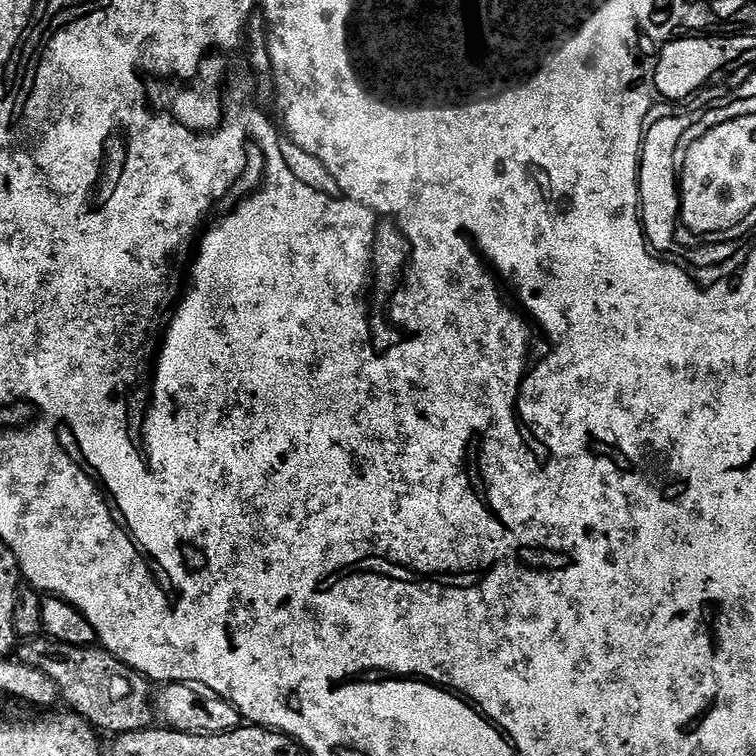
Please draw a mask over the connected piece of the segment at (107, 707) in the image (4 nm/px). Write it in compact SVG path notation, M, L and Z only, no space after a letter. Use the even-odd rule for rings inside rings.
M41 634L34 640L23 641L14 656L20 663L50 677L60 692L60 700L101 733L140 732L153 723L153 685L141 672L135 672L99 646L68 645Z

